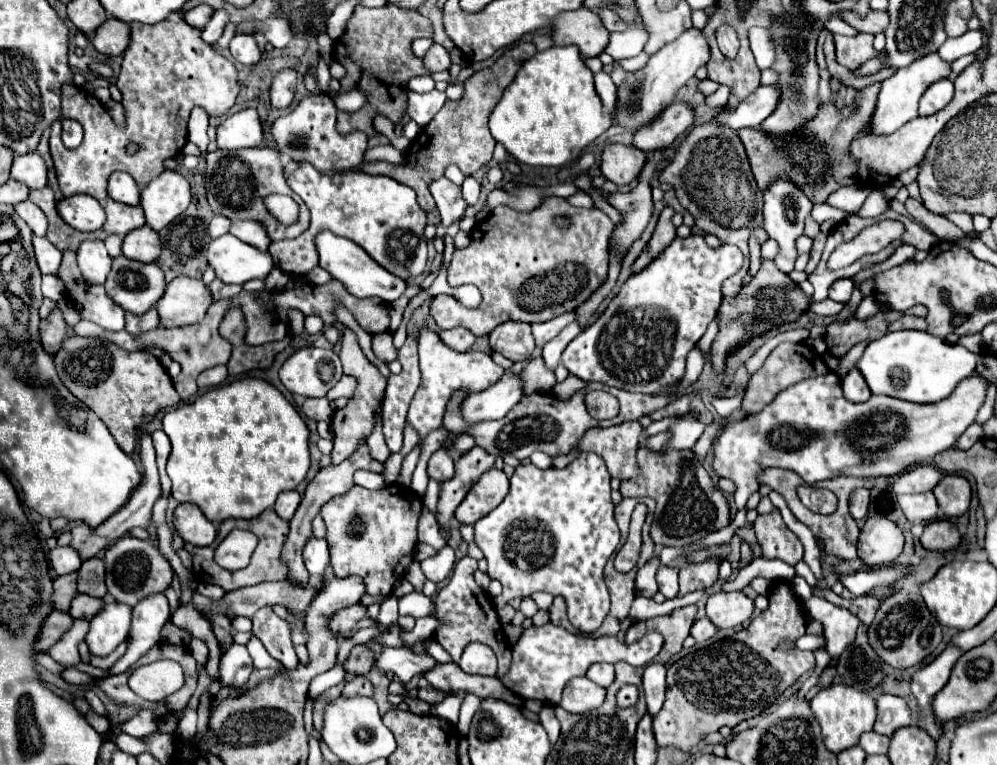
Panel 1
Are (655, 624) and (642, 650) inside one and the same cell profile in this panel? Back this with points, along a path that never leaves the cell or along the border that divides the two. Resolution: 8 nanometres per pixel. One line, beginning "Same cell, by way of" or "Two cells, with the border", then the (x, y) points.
Two cells, with the border (625, 641), (628, 645), (632, 645), (637, 643), (647, 633), (661, 633), (664, 637), (664, 645), (661, 652), (655, 657), (654, 662)

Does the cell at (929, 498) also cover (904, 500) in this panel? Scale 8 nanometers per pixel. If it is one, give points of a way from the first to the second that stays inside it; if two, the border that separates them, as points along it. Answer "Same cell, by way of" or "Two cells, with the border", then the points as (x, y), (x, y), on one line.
Same cell, by way of (919, 509)

